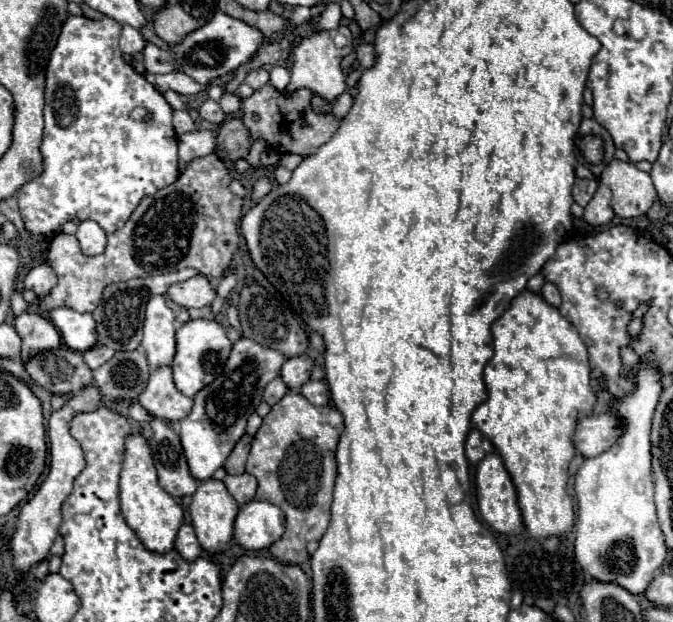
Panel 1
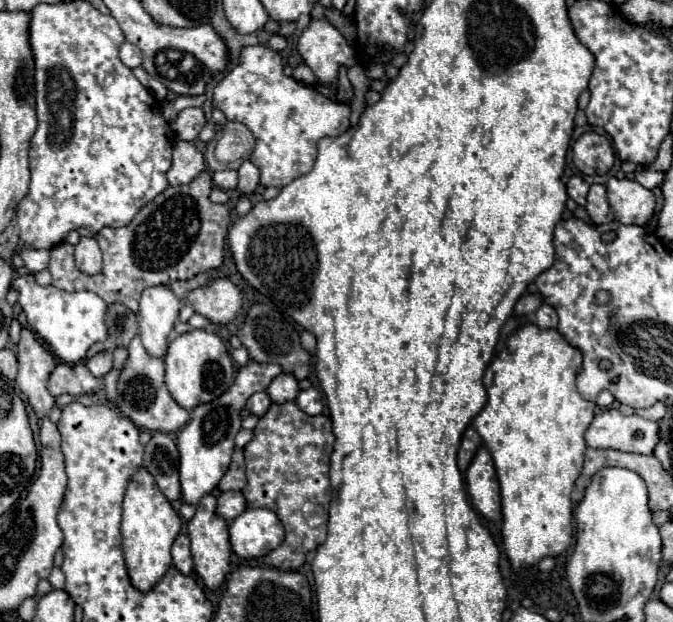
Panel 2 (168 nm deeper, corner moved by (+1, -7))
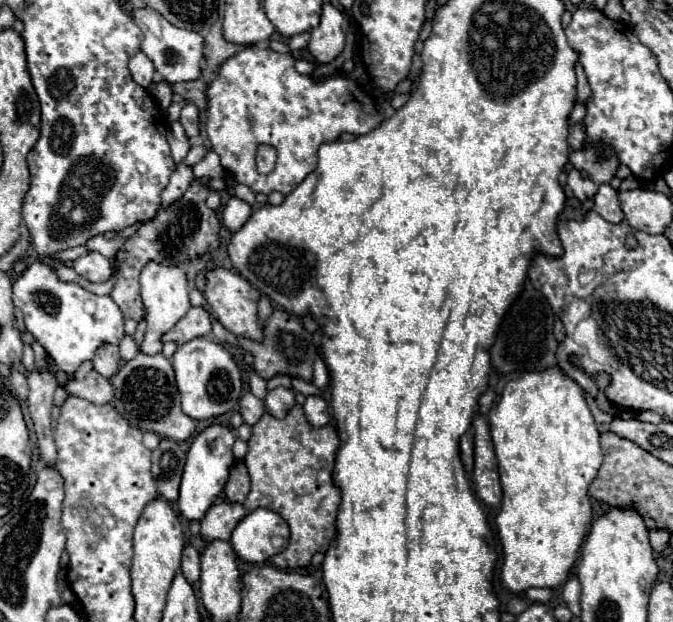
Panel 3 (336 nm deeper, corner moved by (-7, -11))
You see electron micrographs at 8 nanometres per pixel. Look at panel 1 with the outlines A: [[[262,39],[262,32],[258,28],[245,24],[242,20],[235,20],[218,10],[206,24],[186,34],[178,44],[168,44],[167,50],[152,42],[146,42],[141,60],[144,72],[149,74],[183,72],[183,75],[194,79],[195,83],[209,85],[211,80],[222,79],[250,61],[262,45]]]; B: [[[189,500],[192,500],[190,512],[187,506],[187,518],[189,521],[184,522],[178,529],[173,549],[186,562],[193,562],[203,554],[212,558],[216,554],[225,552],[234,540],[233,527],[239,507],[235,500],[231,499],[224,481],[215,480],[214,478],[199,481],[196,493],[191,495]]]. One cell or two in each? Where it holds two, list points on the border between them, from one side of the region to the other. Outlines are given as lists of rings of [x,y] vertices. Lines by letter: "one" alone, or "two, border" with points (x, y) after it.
A: one
B: two, border (189, 521), (196, 537), (204, 553)

